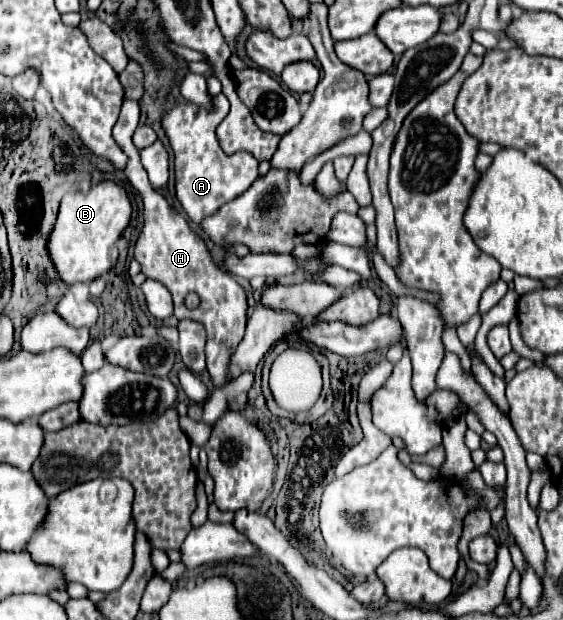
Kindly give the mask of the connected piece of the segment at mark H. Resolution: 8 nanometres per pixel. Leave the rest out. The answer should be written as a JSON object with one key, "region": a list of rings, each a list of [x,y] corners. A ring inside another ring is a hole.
{"region":[[[126,100],[120,112],[120,118],[114,126],[114,140],[118,142],[122,152],[128,156],[124,174],[130,180],[130,184],[142,194],[142,200],[144,200],[144,228],[134,246],[134,258],[140,262],[142,272],[148,278],[162,282],[172,292],[174,316],[178,320],[190,318],[190,320],[204,324],[206,334],[208,334],[208,342],[206,342],[208,374],[212,378],[212,384],[216,388],[222,388],[232,382],[230,356],[234,354],[234,348],[240,344],[244,336],[246,308],[248,308],[246,292],[232,276],[224,274],[216,266],[206,244],[190,228],[188,220],[180,212],[176,212],[160,192],[152,188],[148,174],[140,164],[140,150],[132,142],[134,128],[138,126],[138,116],[140,116],[138,100]],[[188,292],[196,292],[200,296],[200,306],[196,310],[186,310],[184,306],[184,298]]]}

